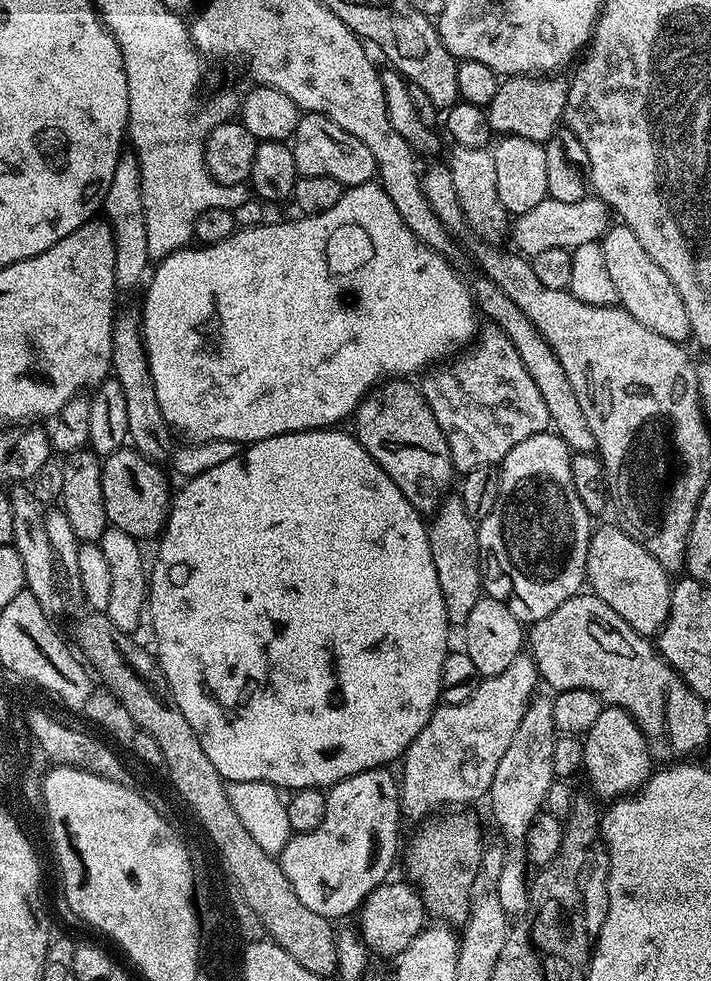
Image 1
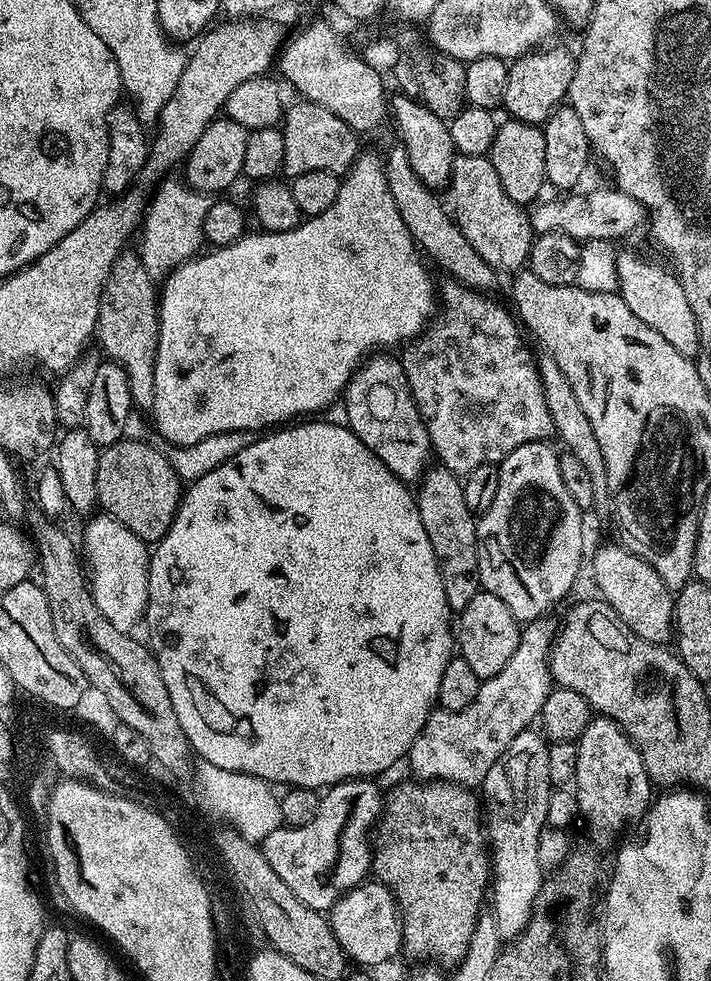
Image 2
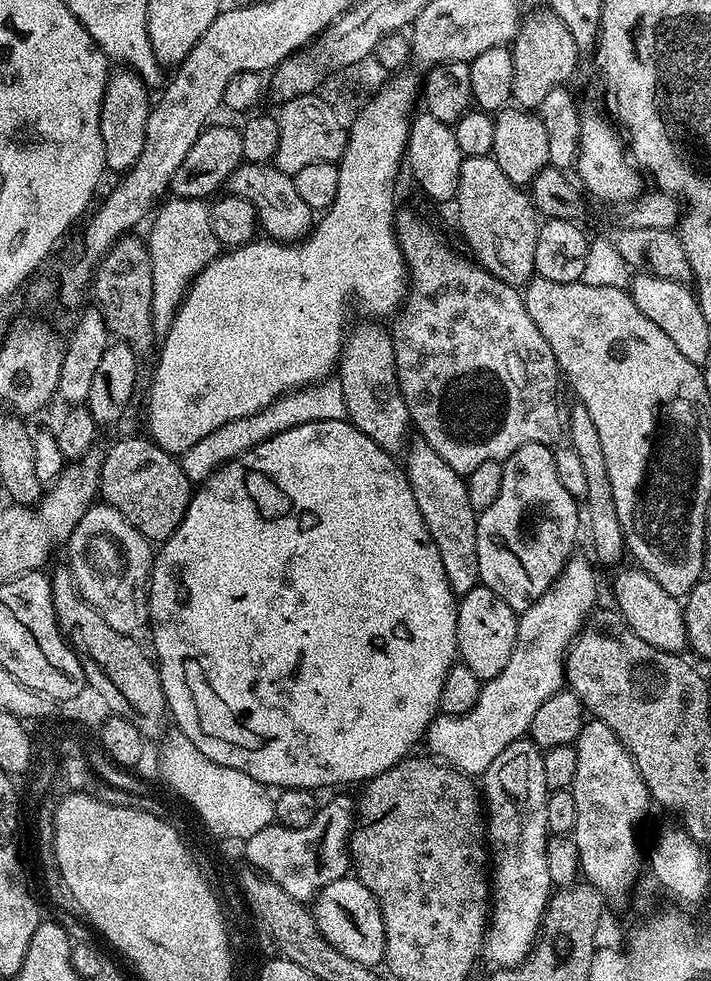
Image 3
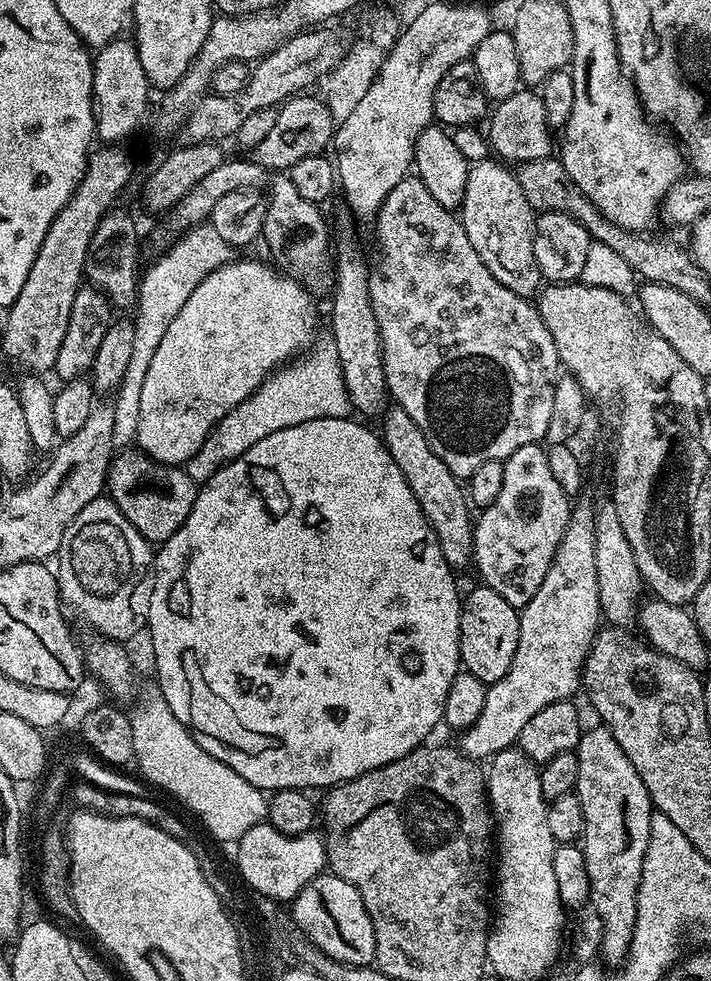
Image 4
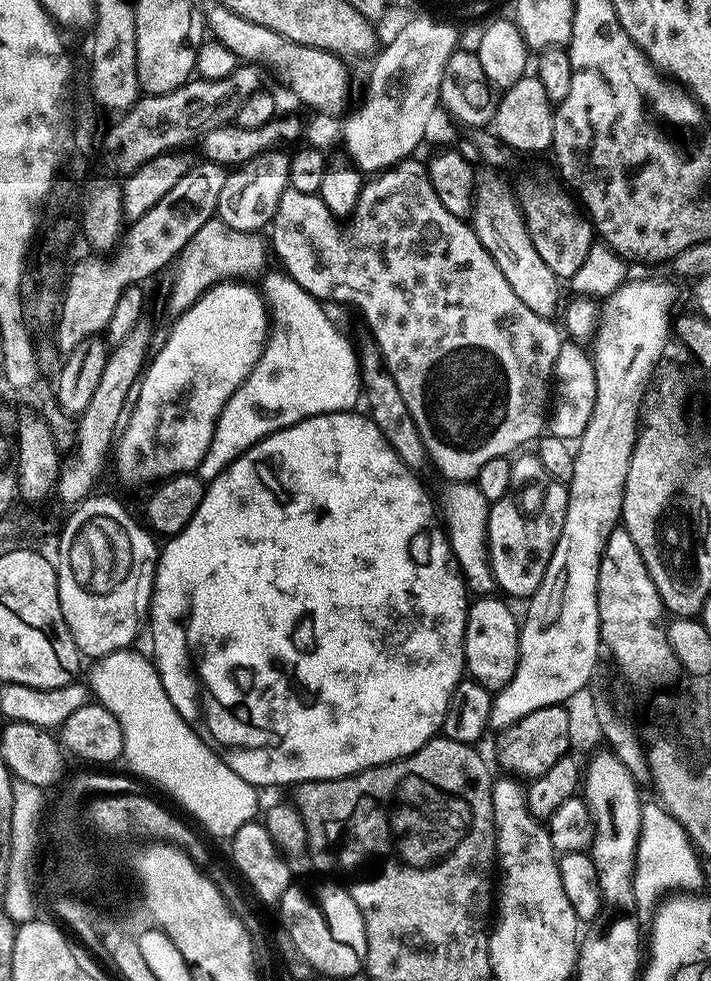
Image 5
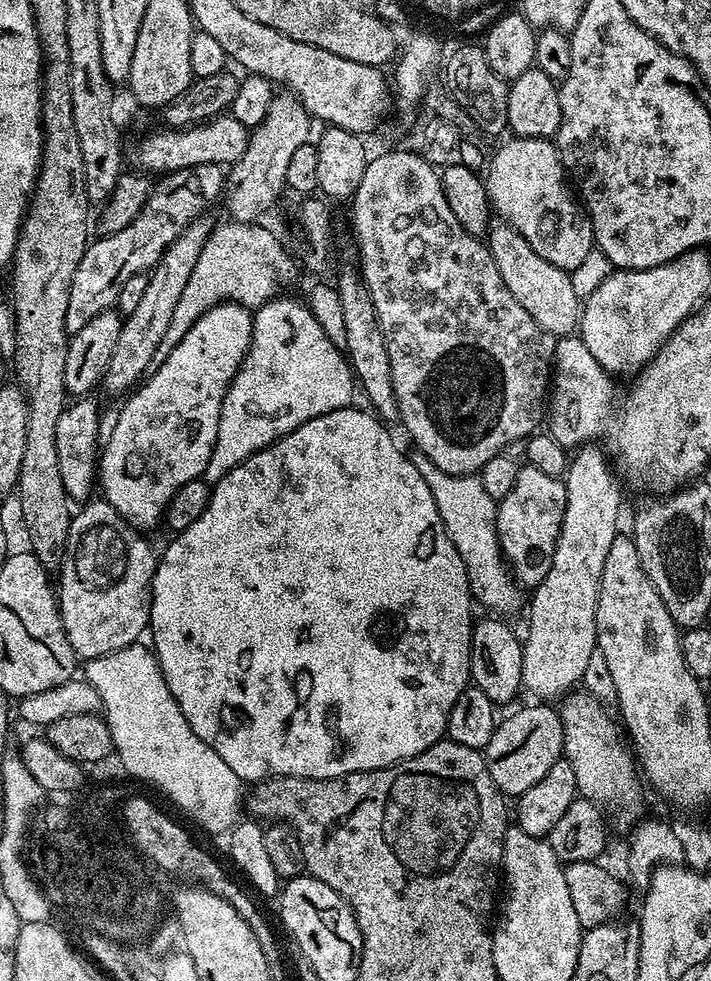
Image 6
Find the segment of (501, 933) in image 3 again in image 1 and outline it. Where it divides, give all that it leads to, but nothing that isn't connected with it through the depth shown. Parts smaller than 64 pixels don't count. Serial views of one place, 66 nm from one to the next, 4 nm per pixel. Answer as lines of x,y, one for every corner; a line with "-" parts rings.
533,697
522,722
518,724
513,741
506,748
491,779
488,799
494,820
502,834
506,853
498,882
499,902
505,914
515,916
530,906
530,882
526,878
526,841
533,822
547,803
549,788
555,783
553,774
553,746
556,731
553,726
553,706
549,697

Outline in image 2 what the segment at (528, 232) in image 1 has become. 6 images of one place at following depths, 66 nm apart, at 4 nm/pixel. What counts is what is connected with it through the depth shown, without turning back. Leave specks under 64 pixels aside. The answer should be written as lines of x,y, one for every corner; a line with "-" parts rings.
609,186
598,189
596,196
572,196
564,200
541,201
533,207
530,219
533,231
538,234
557,231
578,242
592,239
606,239
612,242
642,225
645,227
649,223
650,213
636,198
630,198
624,192

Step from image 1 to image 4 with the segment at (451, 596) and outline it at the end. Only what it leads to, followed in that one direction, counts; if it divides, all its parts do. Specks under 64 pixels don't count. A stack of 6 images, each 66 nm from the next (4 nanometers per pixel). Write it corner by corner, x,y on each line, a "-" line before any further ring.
392,406
385,411
382,417
384,432
382,439
390,458
398,462
398,470
402,470
402,478
410,482
410,490
414,490
414,498
418,498
418,506
422,506
422,514
430,522
434,534
438,538
438,544
442,546
442,556
453,570
461,570
473,563
472,534
474,531
474,512
470,507
470,501
466,495
465,485
461,477
455,476
434,454
426,434
422,434
422,426
406,414
399,406

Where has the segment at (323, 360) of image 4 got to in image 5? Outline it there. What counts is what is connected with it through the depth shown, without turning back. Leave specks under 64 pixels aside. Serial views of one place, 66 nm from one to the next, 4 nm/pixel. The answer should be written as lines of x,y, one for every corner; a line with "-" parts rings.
269,271
266,303
270,313
270,331
264,343
262,354
250,370
246,382
234,392
226,402
218,422
214,426
214,438
197,466
195,475
207,482
218,478
246,450
250,450
262,438
274,434
283,428
294,426
311,416
327,412
351,412
362,400
362,381
360,379
360,361
357,349
340,333
340,328
328,317
325,306
319,299
311,296
295,280
283,271

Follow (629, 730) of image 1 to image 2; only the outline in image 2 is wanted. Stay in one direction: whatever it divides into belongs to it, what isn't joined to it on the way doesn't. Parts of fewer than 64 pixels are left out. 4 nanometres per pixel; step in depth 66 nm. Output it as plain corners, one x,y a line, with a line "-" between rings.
593,715
592,721
576,744
578,766
574,791
582,820
588,823
588,832
596,840
612,840
628,820
643,817
653,803
654,785
640,757
640,751
632,745
623,730
608,716

